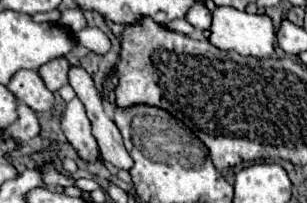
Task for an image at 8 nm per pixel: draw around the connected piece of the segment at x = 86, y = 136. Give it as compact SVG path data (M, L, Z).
M74 97L64 111L62 131L64 131L66 139L70 141L70 145L78 149L78 155L84 161L94 161L98 157L98 145L92 135L92 127L86 117L84 105L78 97Z

